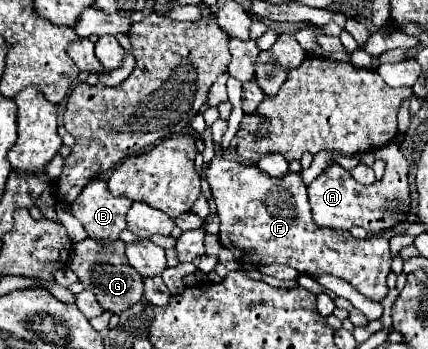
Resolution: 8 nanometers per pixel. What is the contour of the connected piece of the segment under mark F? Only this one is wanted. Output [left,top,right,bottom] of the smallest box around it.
[205,156,391,300]

